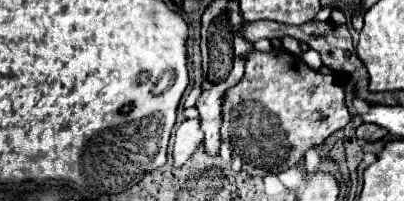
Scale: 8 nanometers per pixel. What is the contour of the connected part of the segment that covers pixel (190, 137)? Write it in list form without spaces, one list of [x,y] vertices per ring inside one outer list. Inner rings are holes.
[[[187,119],[181,123],[175,135],[175,147],[173,147],[173,159],[175,167],[181,167],[187,163],[187,159],[197,151],[197,147],[203,143],[203,131],[201,131],[201,119]]]

